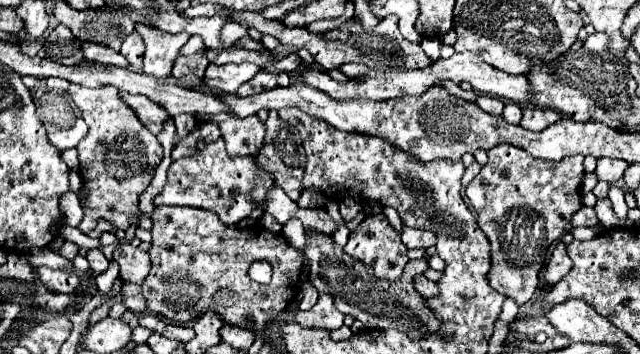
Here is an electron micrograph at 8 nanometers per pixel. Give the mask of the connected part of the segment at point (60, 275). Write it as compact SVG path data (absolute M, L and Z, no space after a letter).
M41 266L35 270L35 276L47 286L47 290L55 290L55 294L73 294L79 288L79 278L65 272L65 270L51 270L47 266Z

